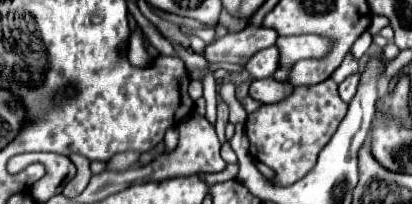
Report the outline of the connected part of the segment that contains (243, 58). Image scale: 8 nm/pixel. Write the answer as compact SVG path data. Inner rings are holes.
M248 25L246 29L242 29L238 33L228 33L228 35L220 37L218 41L206 45L204 57L206 57L208 63L238 63L238 65L244 65L250 59L250 55L254 55L254 51L268 47L268 39L274 45L276 37L278 35L274 33L274 29Z

